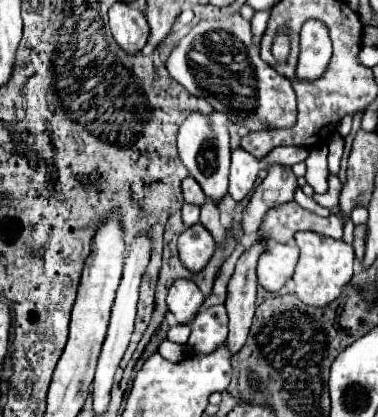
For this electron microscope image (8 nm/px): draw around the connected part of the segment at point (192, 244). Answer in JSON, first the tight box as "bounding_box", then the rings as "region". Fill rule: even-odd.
{"bounding_box":[178,223,216,273],"region":[[[200,223],[186,229],[178,239],[180,261],[192,273],[200,273],[206,267],[206,263],[214,255],[214,249],[216,249],[216,243],[212,235]]]}

